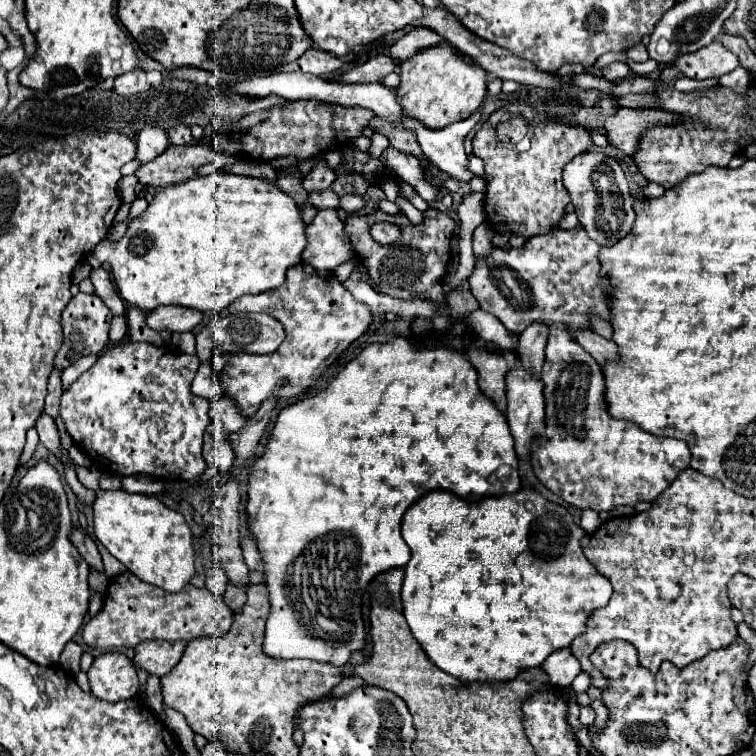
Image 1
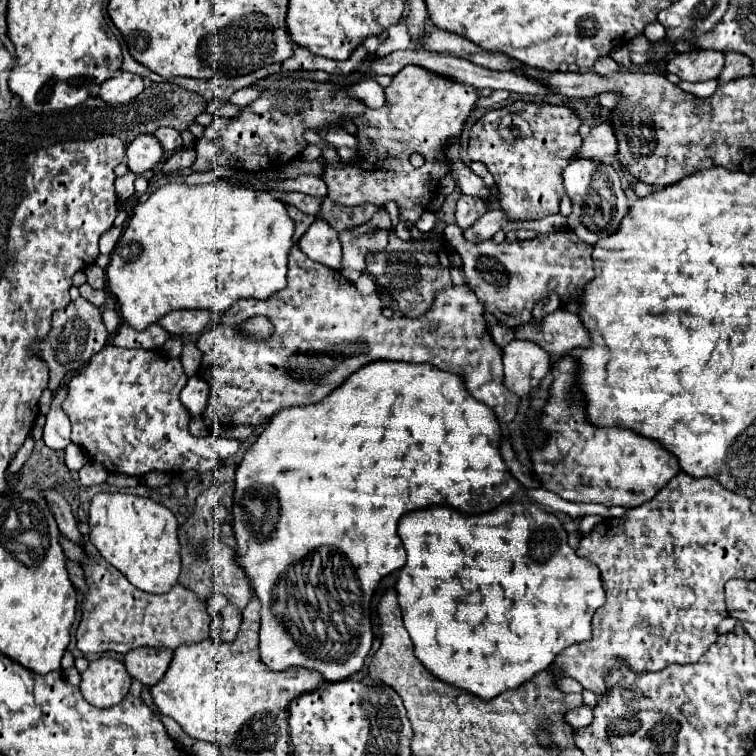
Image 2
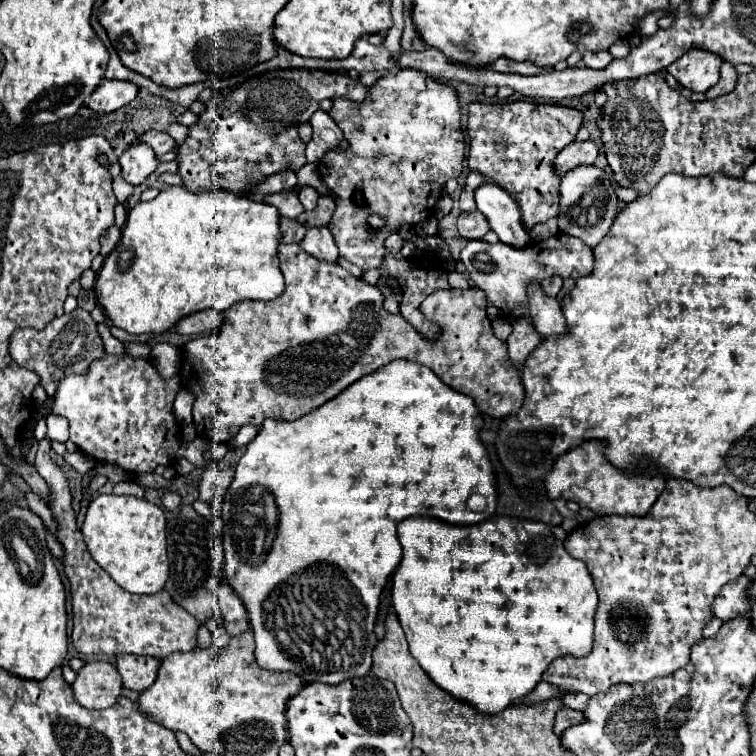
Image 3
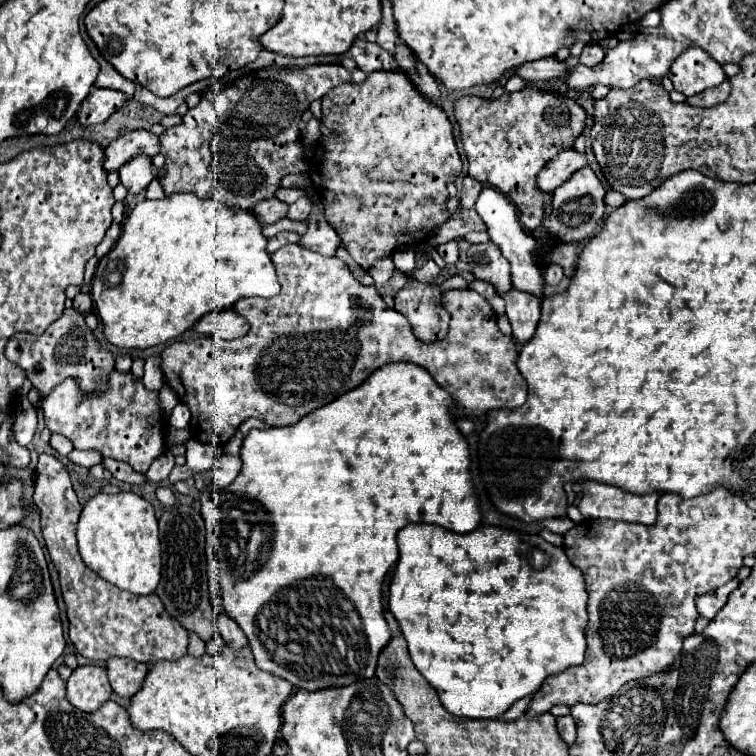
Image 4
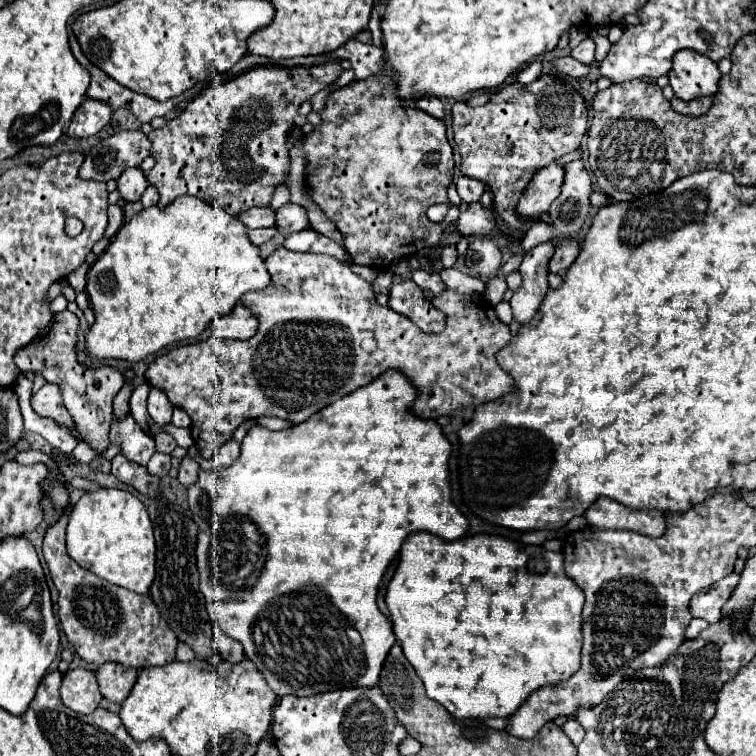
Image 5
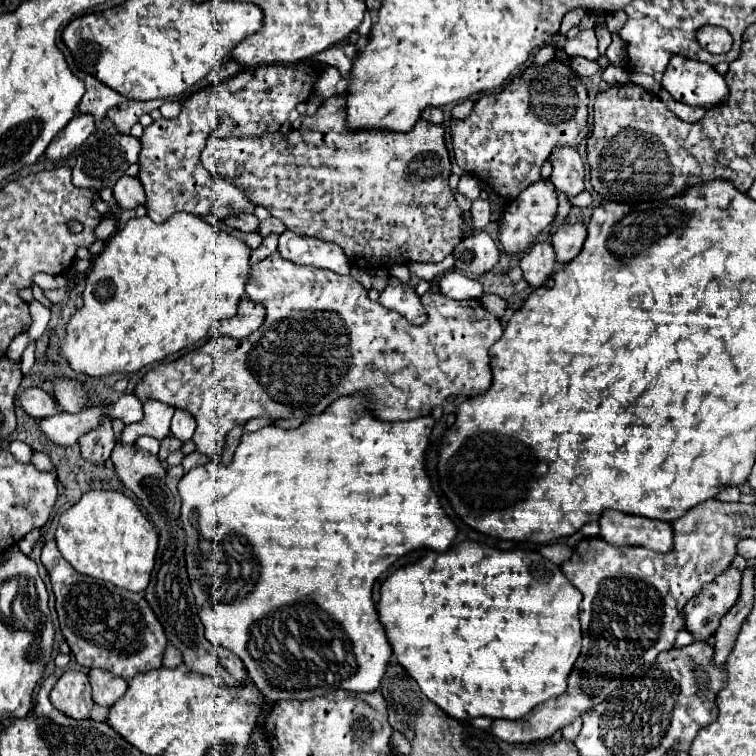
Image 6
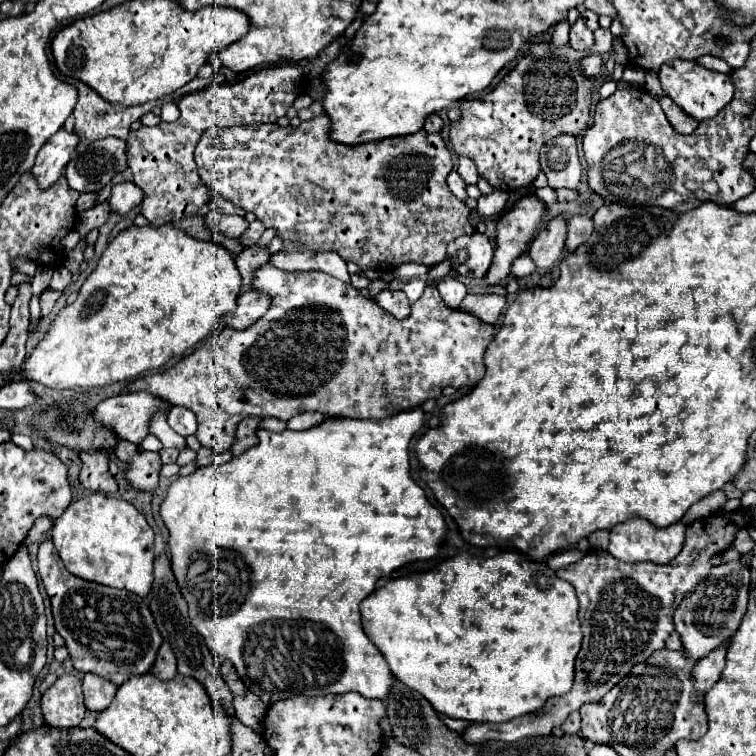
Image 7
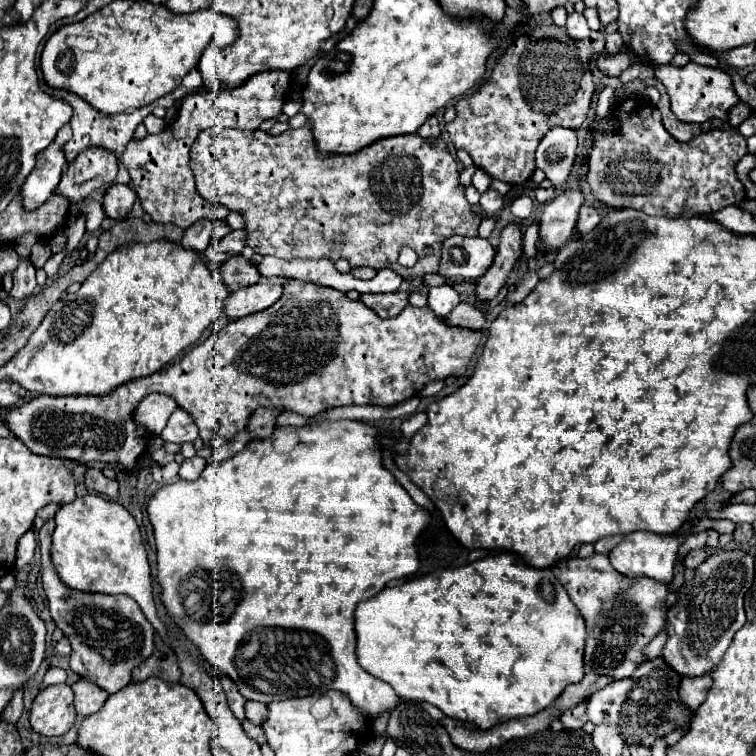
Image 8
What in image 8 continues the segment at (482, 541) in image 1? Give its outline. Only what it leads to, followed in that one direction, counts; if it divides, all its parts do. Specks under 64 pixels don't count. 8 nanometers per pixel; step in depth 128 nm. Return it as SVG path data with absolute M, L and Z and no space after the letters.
M514 554L490 556L484 560L472 562L468 566L462 566L462 568L448 568L448 570L442 570L442 572L436 572L430 576L408 580L394 588L384 588L378 596L364 600L356 606L354 620L356 620L356 658L358 658L358 664L368 674L388 682L400 698L430 702L436 708L440 708L448 718L470 722L480 730L494 728L496 724L502 724L504 720L538 714L540 710L548 708L556 700L556 696L560 696L564 692L564 688L568 684L578 682L584 676L584 640L586 640L584 618L580 616L578 608L568 598L564 586L556 580L556 576L552 576L552 572L548 568L544 568L544 570L532 568Z

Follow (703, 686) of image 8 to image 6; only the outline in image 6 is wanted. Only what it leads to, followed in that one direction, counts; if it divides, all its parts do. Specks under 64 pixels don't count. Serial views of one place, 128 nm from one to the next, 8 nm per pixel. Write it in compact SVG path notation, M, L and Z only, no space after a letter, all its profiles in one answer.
M746 568L744 570L744 576L742 576L742 592L740 592L740 598L736 602L736 606L722 618L720 622L720 628L714 636L714 656L712 656L712 662L716 666L724 666L726 664L726 658L736 642L736 636L742 628L742 622L744 618L748 616L748 612L752 610L754 606L754 584L752 584L752 578L754 578L754 570L752 568Z

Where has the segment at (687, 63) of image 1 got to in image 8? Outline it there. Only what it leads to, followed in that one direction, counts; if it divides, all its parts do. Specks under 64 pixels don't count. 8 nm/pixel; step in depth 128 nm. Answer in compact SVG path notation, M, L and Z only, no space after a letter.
M694 62L676 68L672 64L664 64L664 68L656 68L656 78L664 84L670 96L670 108L680 122L688 124L704 124L712 118L728 122L728 112L740 102L732 88L732 78L720 68L706 68Z

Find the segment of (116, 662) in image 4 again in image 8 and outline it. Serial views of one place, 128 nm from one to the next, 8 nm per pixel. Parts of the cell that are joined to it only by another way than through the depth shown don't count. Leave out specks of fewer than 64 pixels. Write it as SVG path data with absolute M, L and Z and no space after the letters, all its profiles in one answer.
M84 678L74 682L70 688L74 692L74 708L76 708L78 716L94 714L108 698L108 692L104 692L102 688L98 688L96 684L92 684Z

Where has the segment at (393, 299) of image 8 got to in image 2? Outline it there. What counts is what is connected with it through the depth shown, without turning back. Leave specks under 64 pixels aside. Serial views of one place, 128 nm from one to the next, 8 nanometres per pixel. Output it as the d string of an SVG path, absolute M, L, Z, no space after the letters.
M438 222L438 226L430 232L432 240L428 242L402 242L394 230L390 230L390 242L388 248L380 254L368 256L368 272L376 278L376 282L390 292L390 296L396 300L400 312L408 318L422 316L434 300L434 294L446 286L452 284L450 280L450 268L448 268L448 256L444 250L444 244L438 240L440 232L444 230L444 222Z

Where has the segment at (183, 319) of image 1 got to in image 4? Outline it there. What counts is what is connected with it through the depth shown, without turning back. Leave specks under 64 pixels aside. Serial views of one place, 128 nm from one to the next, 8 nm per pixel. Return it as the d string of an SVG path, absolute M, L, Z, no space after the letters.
M222 310L222 312L212 312L200 318L194 330L198 334L212 334L224 340L232 340L248 332L248 322L242 316L238 316L234 310Z

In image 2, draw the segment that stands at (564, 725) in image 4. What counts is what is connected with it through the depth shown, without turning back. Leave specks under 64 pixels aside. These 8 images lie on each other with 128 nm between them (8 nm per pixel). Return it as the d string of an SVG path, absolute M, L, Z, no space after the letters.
M580 706L578 710L568 710L564 714L566 718L566 724L570 724L572 728L582 728L582 726L588 726L592 722L592 708L588 706Z

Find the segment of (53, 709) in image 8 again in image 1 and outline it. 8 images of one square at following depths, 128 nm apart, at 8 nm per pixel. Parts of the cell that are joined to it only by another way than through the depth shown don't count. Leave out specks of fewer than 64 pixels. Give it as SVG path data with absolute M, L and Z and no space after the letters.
M100 654L88 670L90 692L98 700L120 702L138 694L138 676L132 660L124 654Z

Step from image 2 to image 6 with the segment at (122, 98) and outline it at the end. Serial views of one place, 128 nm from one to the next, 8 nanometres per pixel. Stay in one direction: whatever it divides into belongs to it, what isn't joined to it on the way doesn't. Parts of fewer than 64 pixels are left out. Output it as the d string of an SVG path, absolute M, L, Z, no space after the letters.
M76 114L74 120L62 132L50 142L50 146L44 152L44 158L48 160L62 160L66 158L74 148L78 148L92 132L96 130L94 126L94 116L88 114Z

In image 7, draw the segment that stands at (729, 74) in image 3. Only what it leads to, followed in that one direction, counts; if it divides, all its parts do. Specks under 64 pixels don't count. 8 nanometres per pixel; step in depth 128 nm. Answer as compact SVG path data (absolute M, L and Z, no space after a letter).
M664 96L660 100L660 106L662 106L668 122L672 122L672 126L678 134L692 134L698 128L698 120L692 120L686 112L682 112L676 104L672 104L672 100L668 96Z

